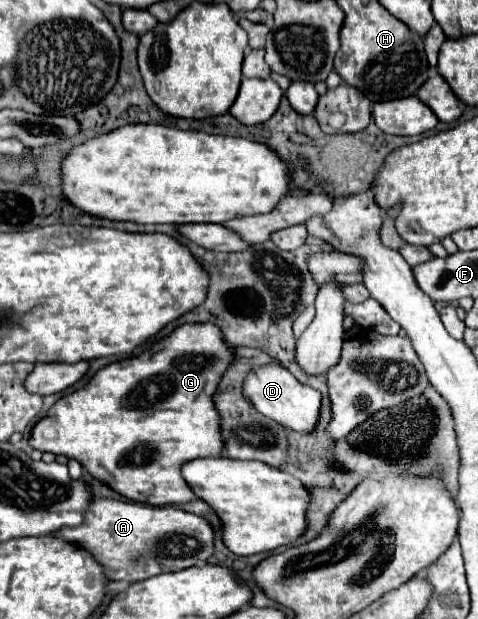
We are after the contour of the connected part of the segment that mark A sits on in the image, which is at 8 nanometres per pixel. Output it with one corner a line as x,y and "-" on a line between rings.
94,498
86,510
86,522
74,530
58,532
60,538
78,542
94,554
110,574
110,580
146,580
164,572
178,572
190,566
206,564
214,554
214,528
202,516
174,506
154,508
148,504
122,502
112,498

